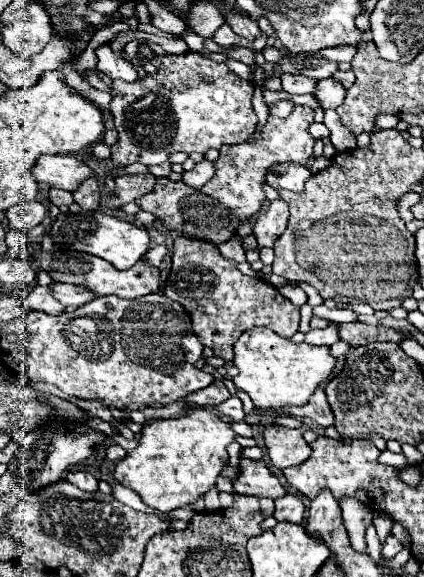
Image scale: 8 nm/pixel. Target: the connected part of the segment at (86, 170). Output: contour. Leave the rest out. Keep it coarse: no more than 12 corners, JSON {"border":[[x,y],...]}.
{"border":[[40,156],[34,178],[74,192],[94,172],[74,156]]}

